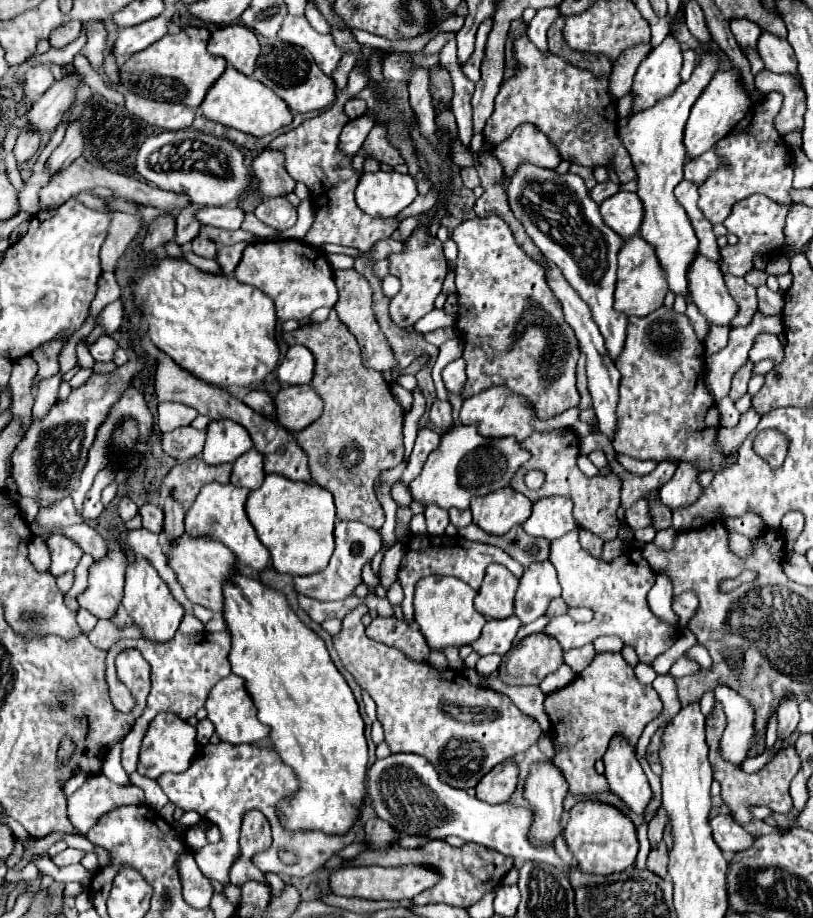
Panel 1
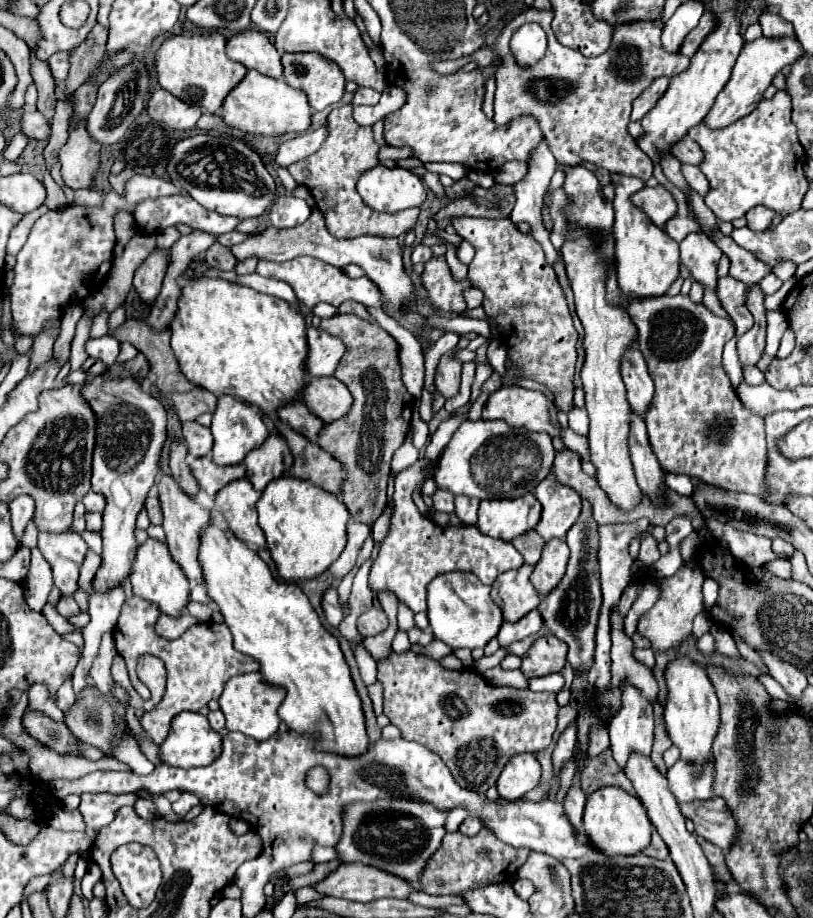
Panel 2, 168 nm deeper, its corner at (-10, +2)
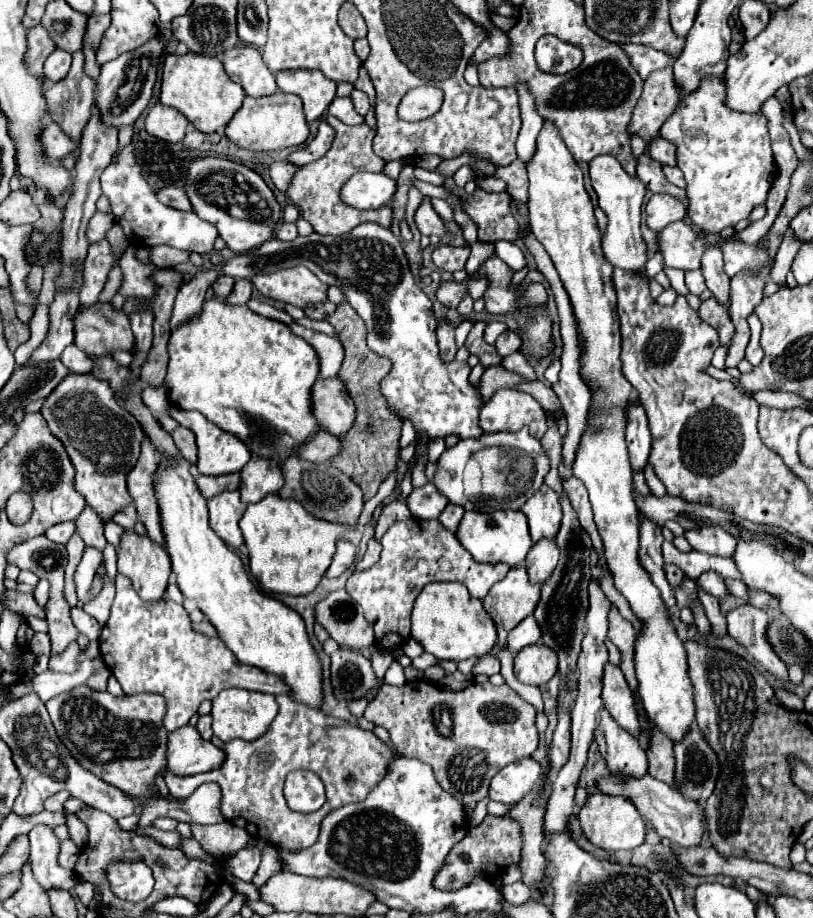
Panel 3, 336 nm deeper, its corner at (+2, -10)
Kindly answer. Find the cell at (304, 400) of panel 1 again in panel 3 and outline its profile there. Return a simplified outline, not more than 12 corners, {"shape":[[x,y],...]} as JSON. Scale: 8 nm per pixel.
{"shape":[[339,376],[317,378],[315,418],[335,436],[349,432],[355,404]]}

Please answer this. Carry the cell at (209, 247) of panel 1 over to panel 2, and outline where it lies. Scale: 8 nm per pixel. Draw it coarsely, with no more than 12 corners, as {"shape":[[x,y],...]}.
{"shape":[[213,242],[205,262],[219,270],[233,270],[237,258],[227,246]]}

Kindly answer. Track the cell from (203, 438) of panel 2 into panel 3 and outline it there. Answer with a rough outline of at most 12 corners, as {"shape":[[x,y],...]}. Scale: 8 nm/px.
{"shape":[[177,426],[171,432],[181,456],[197,462],[195,434]]}

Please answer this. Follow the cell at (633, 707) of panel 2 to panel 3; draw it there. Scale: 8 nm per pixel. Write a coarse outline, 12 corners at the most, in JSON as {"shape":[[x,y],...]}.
{"shape":[[619,666],[603,672],[603,706],[639,736],[633,694]]}

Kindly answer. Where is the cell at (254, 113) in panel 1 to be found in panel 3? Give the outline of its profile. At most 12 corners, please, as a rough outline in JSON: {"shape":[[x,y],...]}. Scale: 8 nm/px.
{"shape":[[247,96],[227,124],[247,150],[281,150],[309,138],[301,100]]}

